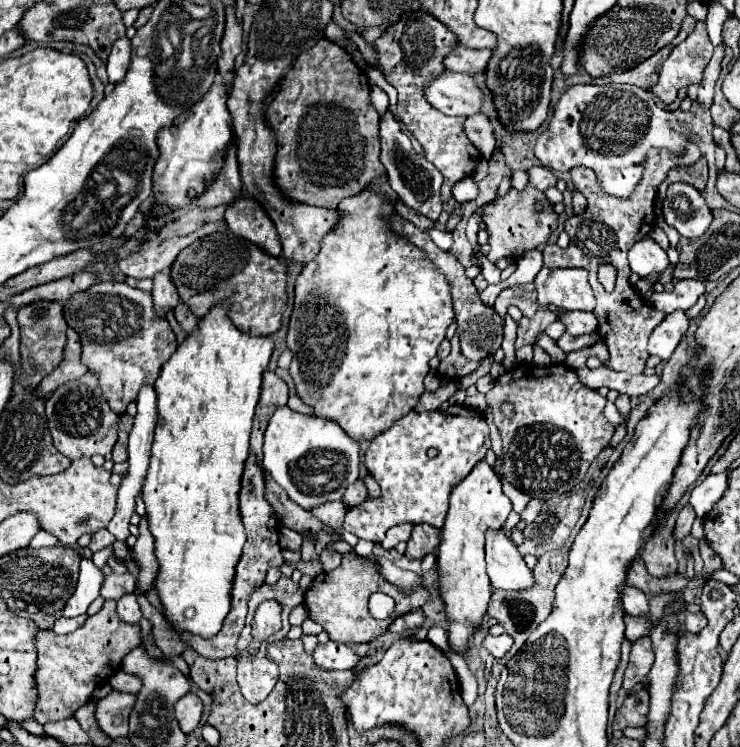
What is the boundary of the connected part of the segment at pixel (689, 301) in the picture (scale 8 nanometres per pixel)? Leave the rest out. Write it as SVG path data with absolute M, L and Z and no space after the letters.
M676 280L672 292L654 292L650 296L650 304L656 310L662 310L666 314L674 310L688 310L696 304L696 300L704 294L704 282L700 280Z

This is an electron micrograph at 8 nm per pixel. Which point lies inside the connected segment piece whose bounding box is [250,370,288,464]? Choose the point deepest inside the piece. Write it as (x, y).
(274, 393)

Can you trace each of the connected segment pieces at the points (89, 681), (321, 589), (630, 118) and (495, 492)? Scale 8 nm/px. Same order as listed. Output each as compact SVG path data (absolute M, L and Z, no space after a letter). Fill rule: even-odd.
M106 600L102 610L96 612L94 616L88 616L86 624L72 634L56 636L48 630L38 632L36 638L38 698L32 718L38 724L46 724L74 716L74 712L90 700L92 692L118 672L124 654L136 648L140 642L142 642L140 624L124 624L124 620L118 618L116 602L112 600Z
M354 552L344 554L342 556L342 564L336 570L318 574L314 578L314 586L306 592L306 604L310 608L310 616L308 618L318 622L324 628L324 632L330 636L330 640L344 642L344 644L372 642L374 638L378 638L380 634L384 634L388 630L388 624L396 616L402 616L402 614L410 612L410 610L420 608L426 600L428 600L428 592L424 588L416 588L410 594L404 592L402 588L396 588L394 584L384 580L384 576L378 570L378 560L374 556L360 558ZM380 590L396 600L394 614L390 618L386 618L386 620L376 620L368 612L370 594L380 592Z
M586 84L586 86L572 86L572 88L568 88L568 90L562 94L562 98L558 100L558 104L556 104L556 108L554 108L554 116L552 116L552 122L550 122L548 130L544 130L544 132L540 134L540 138L538 138L538 142L536 142L536 158L540 160L542 166L552 168L554 172L568 172L568 170L572 170L572 168L576 168L576 166L590 168L590 170L594 170L594 172L598 174L598 180L600 180L602 188L604 188L608 194L614 194L614 196L624 198L624 196L630 196L630 194L634 192L636 184L640 182L642 170L644 170L642 164L644 164L644 158L646 158L646 154L648 154L650 148L670 148L672 152L682 152L682 150L686 148L686 144L690 144L690 142L692 142L692 140L682 132L682 126L680 126L680 122L674 118L674 114L662 110L662 108L654 102L654 96L652 96L650 92L646 92L646 90L642 90L642 88L636 88L636 86L628 86L628 84L604 84L604 86Z
M480 462L450 494L450 510L436 552L436 568L440 574L440 596L448 618L448 652L452 654L466 658L468 640L482 626L492 594L484 562L484 534L488 530L500 530L510 510L512 502L502 492L498 474L486 462Z

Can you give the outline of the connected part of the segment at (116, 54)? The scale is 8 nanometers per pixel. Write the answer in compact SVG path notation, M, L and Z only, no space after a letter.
M124 36L120 40L116 40L116 44L112 44L112 52L106 60L106 70L108 70L108 80L112 84L120 82L126 76L128 64L130 64L130 40Z

